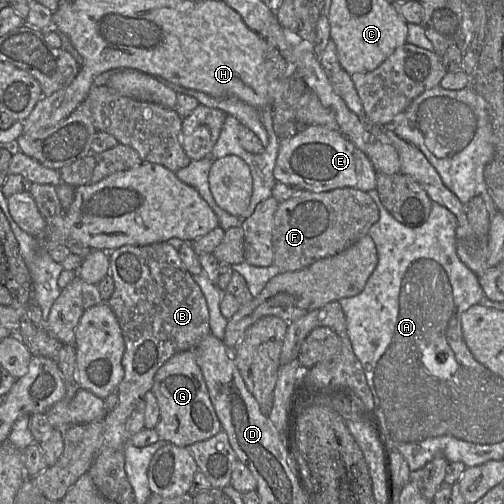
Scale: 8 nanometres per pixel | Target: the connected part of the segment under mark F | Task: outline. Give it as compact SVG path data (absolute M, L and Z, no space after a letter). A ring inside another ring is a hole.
M349 187L337 188L325 192L311 192L308 190L302 190L299 194L287 200L281 201L276 209L272 230L272 246L274 253L273 263L275 266L277 266L277 268L279 268L280 272L292 272L306 268L317 260L336 255L347 249L356 241L358 241L360 238L367 235L369 233L370 227L373 224L375 224L378 220L379 220L379 209L375 204L375 202L372 200L372 198L366 192Z

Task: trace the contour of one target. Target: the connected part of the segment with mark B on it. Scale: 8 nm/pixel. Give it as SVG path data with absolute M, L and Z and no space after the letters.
M167 242L144 246L124 245L109 252L109 275L114 280L114 292L107 300L114 312L124 339L125 351L122 357L124 377L117 386L118 404L108 411L103 419L103 448L123 450L129 440L126 422L137 404L151 391L157 370L173 355L181 351L195 349L208 334L209 311L206 299L193 280L192 275L183 265L178 251Z

